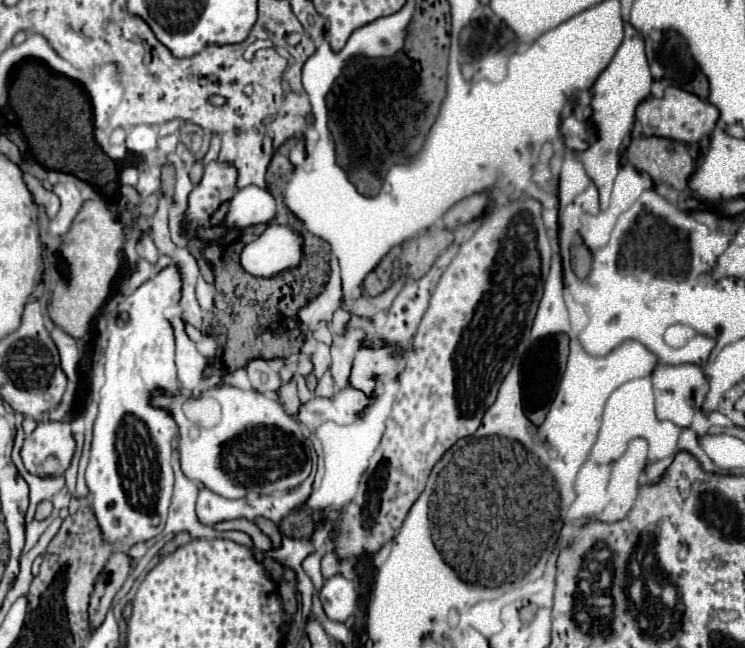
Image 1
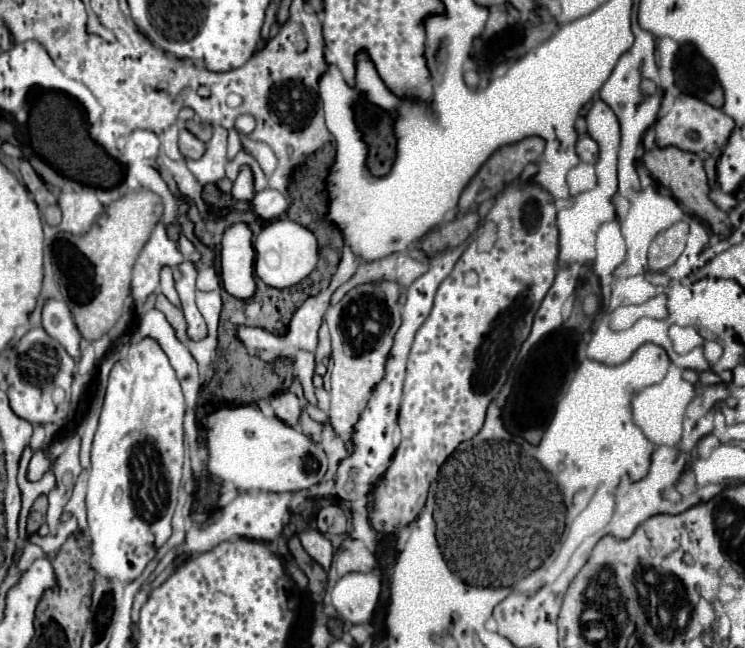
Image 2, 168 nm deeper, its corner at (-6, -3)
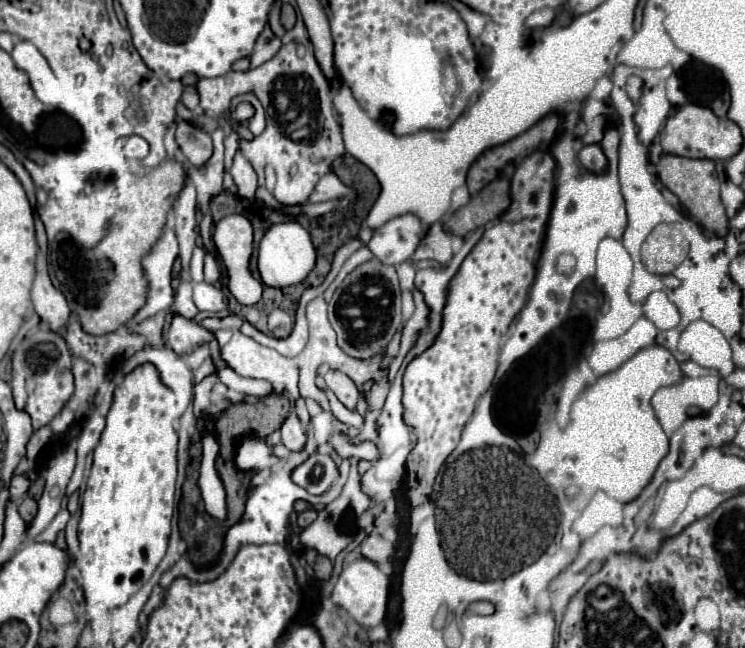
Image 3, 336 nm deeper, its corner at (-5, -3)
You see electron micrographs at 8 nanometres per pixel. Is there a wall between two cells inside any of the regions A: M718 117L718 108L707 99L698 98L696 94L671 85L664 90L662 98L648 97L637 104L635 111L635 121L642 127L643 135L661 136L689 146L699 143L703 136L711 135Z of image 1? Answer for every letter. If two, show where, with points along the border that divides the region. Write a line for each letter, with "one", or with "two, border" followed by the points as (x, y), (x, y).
A: one

